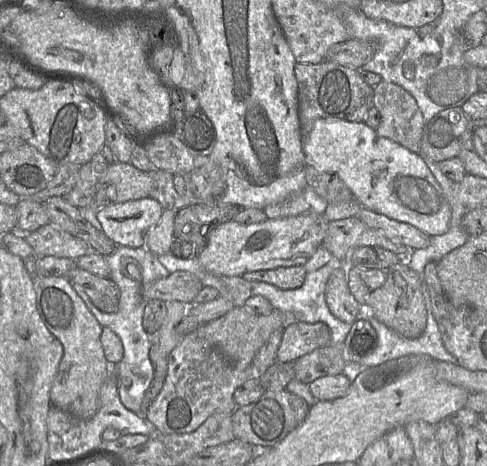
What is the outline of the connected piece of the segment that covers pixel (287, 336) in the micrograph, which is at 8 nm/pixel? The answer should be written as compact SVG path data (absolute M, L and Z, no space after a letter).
M291 322L284 328L276 362L293 363L315 349L329 345L330 340L331 330L322 322Z

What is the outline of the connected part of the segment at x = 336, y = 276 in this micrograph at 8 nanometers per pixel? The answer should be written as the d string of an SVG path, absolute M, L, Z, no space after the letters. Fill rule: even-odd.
M338 264L331 273L326 285L325 299L331 313L349 324L353 324L364 310L349 289L345 265Z

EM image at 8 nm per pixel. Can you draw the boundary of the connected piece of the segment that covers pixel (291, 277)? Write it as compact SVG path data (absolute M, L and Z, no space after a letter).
M298 265L245 272L242 277L248 281L265 282L283 290L292 290L302 286L306 273L304 266Z

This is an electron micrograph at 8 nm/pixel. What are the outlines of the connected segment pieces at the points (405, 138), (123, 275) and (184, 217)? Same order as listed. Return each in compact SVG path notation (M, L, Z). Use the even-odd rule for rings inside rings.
M381 80L373 87L373 106L381 116L376 133L419 155L424 120L414 97L399 85Z
M118 246L112 254L105 255L104 259L110 269L109 278L120 290L120 302L117 312L102 312L92 303L80 285L76 283L71 283L71 285L101 326L110 328L120 338L124 348L124 355L118 364L111 366L116 366L121 402L128 410L136 413L139 412L146 390L154 378L154 367L149 356L151 336L143 327L143 313L147 301L143 299L142 286L167 277L170 273L160 263L158 257L145 246L140 248Z
M195 203L188 207L184 207L178 211L176 211L175 218L174 218L174 240L183 240L186 242L190 242L193 246L193 257L190 258L198 258L201 252L207 245L208 235L210 231L218 226L219 224L233 221L235 215L240 211L240 208L236 205L229 204L229 205L222 205L222 206L206 206L203 203Z

